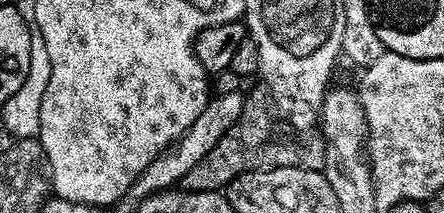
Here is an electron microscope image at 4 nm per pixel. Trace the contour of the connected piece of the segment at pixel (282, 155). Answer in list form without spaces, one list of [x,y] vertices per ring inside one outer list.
[[[255,105],[244,108],[241,119],[223,136],[221,143],[201,159],[185,175],[181,182],[182,188],[193,191],[226,190],[227,185],[233,179],[237,179],[242,173],[250,173],[253,169],[276,169],[277,167],[301,167],[302,169],[318,169],[323,167],[323,150],[318,144],[298,145],[295,141],[270,141],[267,138],[267,113],[261,106]]]

